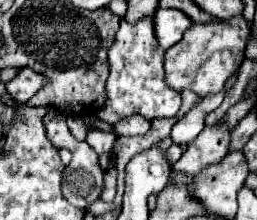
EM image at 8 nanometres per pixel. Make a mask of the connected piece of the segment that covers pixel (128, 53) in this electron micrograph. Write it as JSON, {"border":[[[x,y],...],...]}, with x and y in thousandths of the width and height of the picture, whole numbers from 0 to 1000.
{"border":[[[568,77],[529,114],[506,114],[475,86],[467,132],[451,150],[451,186],[420,223],[420,295],[428,295],[428,350],[412,368],[420,441],[374,523],[436,568],[514,523],[553,523],[576,550],[623,532],[677,532],[708,477],[708,432],[638,377],[630,286],[638,223],[607,186],[591,77]]]}

